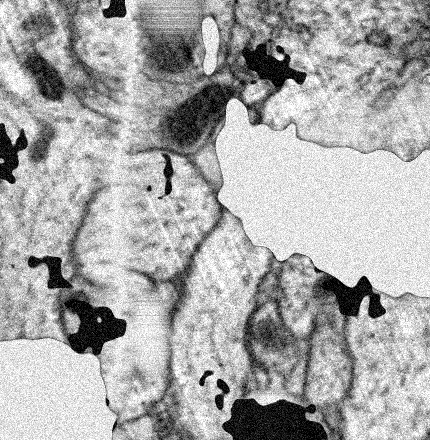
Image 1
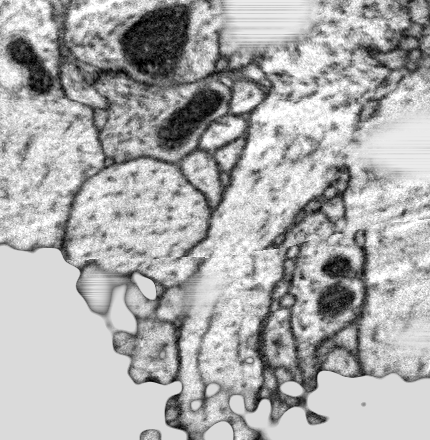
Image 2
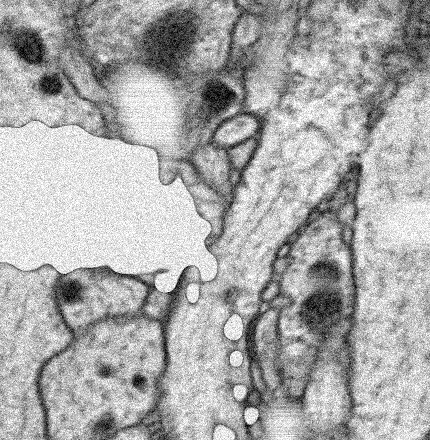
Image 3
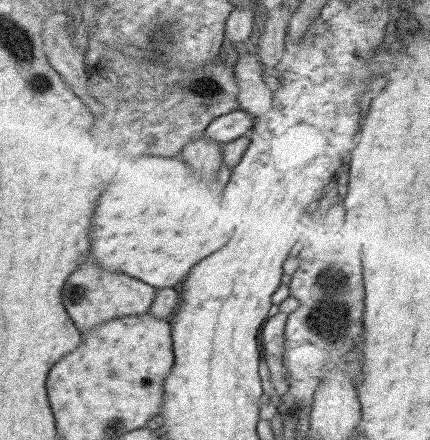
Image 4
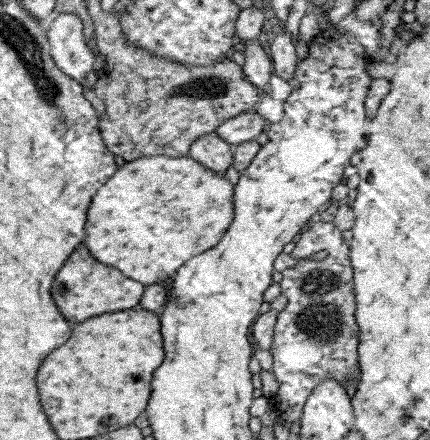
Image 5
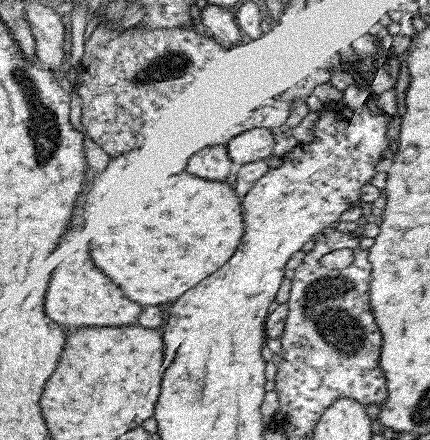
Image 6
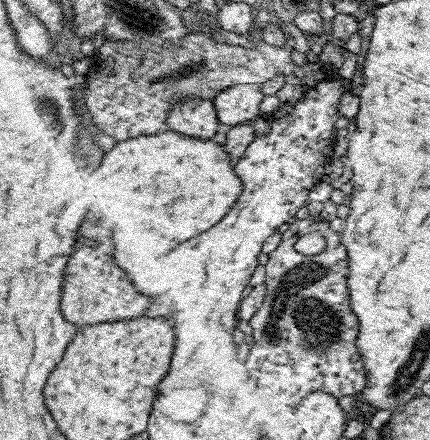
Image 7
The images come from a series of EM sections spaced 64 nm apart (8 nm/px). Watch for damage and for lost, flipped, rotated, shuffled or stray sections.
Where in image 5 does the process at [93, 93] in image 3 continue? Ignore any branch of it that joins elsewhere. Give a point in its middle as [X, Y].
[65, 38]

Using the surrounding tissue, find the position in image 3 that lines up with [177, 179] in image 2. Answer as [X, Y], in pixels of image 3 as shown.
[189, 178]

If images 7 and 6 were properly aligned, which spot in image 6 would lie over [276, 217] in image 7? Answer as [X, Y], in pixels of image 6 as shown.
[303, 234]

